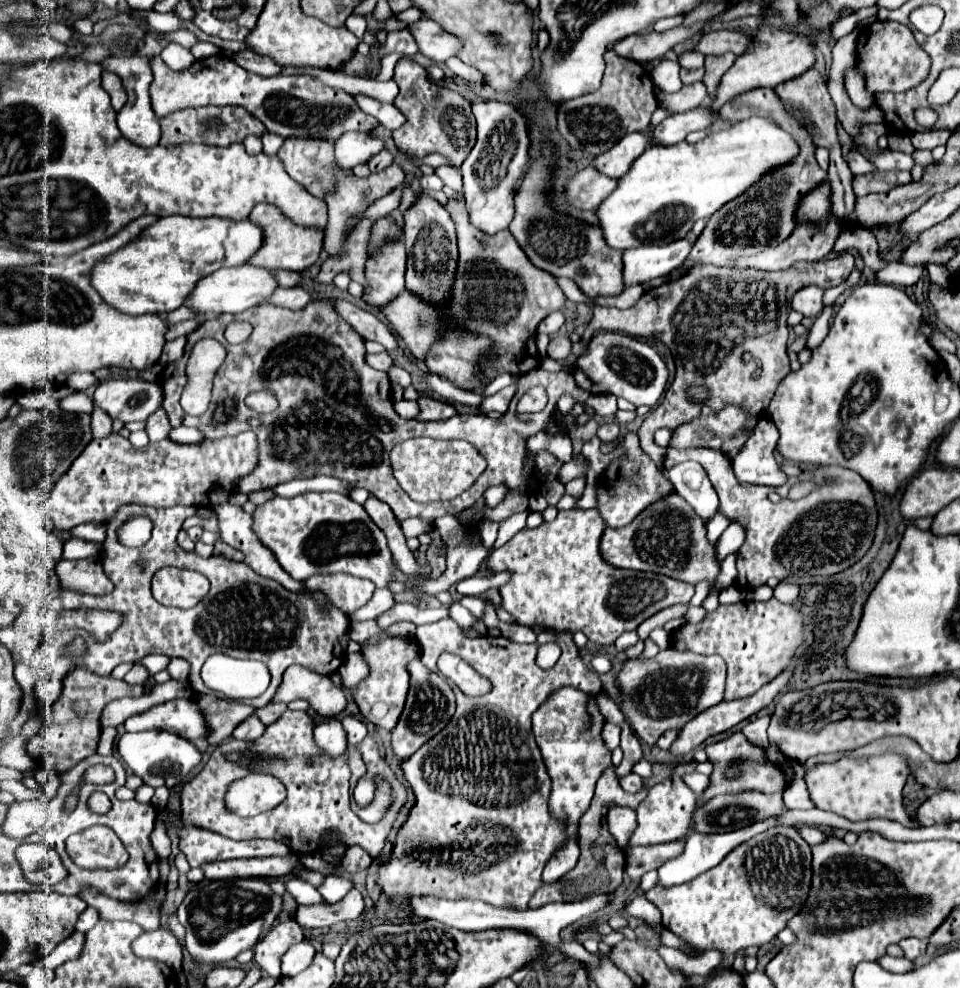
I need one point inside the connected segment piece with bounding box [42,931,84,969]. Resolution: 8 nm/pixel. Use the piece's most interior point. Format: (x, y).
(71, 947)

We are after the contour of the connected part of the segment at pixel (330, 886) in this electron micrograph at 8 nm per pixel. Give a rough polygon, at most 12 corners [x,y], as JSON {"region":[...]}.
{"region":[[328,875],[320,893],[328,903],[340,901],[352,889],[344,875]]}

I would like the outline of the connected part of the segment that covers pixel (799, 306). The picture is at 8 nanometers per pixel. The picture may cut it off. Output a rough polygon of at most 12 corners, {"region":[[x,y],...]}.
{"region":[[804,287],[794,295],[792,309],[816,317],[824,307],[824,289]]}

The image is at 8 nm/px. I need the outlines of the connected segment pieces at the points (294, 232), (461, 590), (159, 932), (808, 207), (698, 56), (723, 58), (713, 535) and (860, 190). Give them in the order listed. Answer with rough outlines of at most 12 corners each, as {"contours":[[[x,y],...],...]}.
{"contours":[[[274,205],[248,217],[264,245],[248,259],[262,269],[304,271],[324,233],[288,221]],[[508,573],[473,576],[460,581],[461,595],[480,596],[508,581]],[[164,927],[142,933],[138,957],[182,967],[182,945]],[[822,185],[808,193],[798,209],[800,221],[824,221],[830,191]],[[688,51],[678,57],[684,69],[702,69],[704,55]],[[708,55],[704,83],[708,95],[732,67],[736,55]],[[714,515],[708,527],[708,541],[716,543],[730,525],[724,515]],[[872,171],[852,177],[856,197],[910,183],[908,171]]]}

